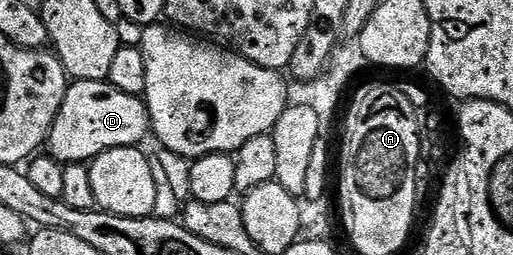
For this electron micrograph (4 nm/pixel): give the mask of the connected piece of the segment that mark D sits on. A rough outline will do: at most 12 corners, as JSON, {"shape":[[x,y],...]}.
{"shape":[[76,80],[48,133],[61,164],[139,147],[148,103]]}

